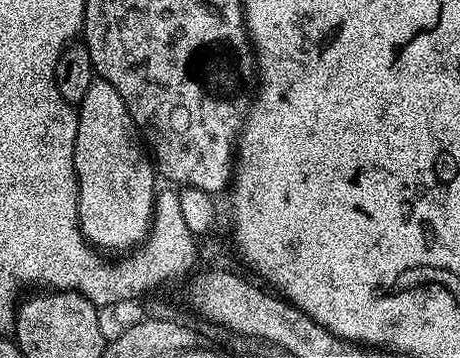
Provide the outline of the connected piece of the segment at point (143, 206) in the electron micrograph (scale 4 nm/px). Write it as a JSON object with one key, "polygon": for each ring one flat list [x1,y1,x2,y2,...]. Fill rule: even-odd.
{"polygon":[[99,76,91,82,89,91,78,105,74,164,80,189,80,231,84,237,101,252,109,252,108,250,131,252,137,249,152,229,152,215,156,209,158,193,157,171,136,122,126,108,126,100,122,100,114,84]]}

